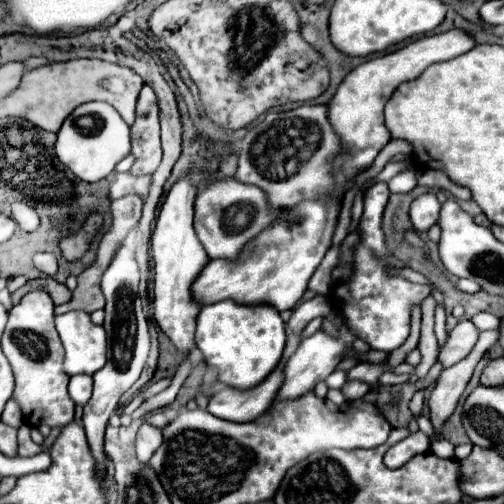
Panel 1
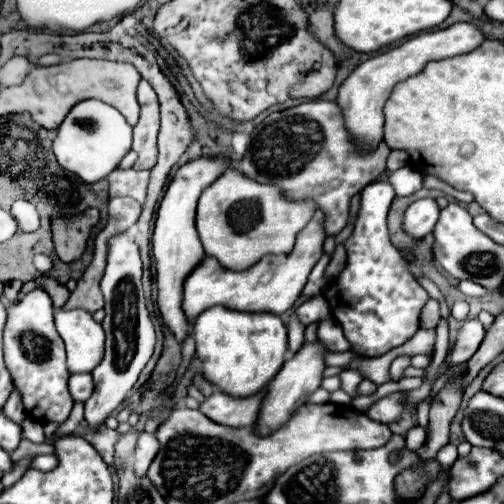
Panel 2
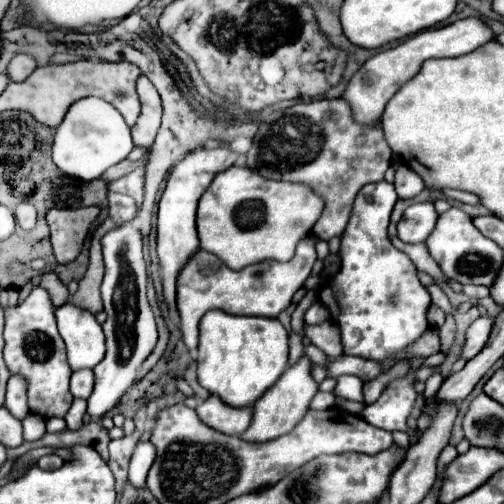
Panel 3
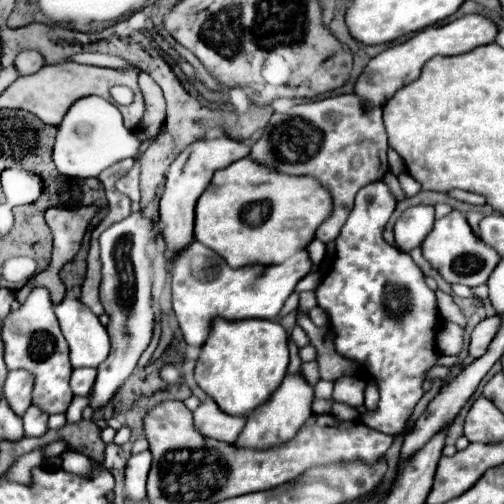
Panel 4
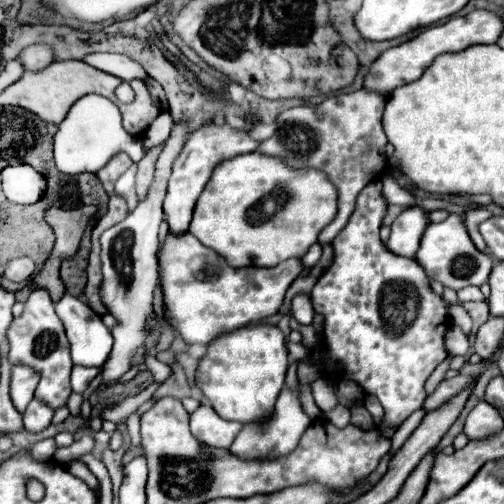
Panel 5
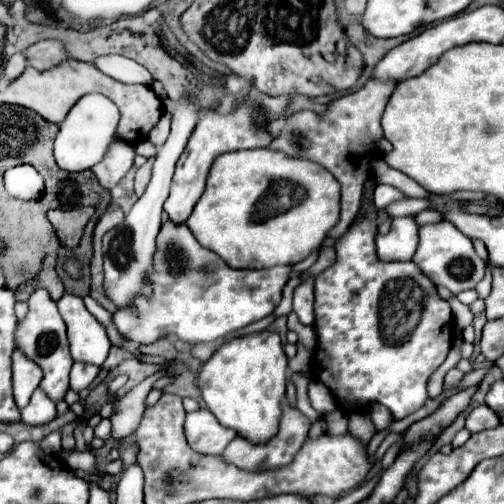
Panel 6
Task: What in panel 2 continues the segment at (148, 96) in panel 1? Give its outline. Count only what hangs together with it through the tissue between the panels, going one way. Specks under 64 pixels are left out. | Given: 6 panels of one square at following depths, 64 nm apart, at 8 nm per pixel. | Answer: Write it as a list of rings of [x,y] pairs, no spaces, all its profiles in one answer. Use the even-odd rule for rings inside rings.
[[[142,80],[138,86],[138,102],[140,102],[140,120],[134,126],[134,144],[132,148],[138,152],[138,160],[134,162],[134,170],[150,170],[156,164],[156,136],[160,130],[160,106],[154,88]]]

